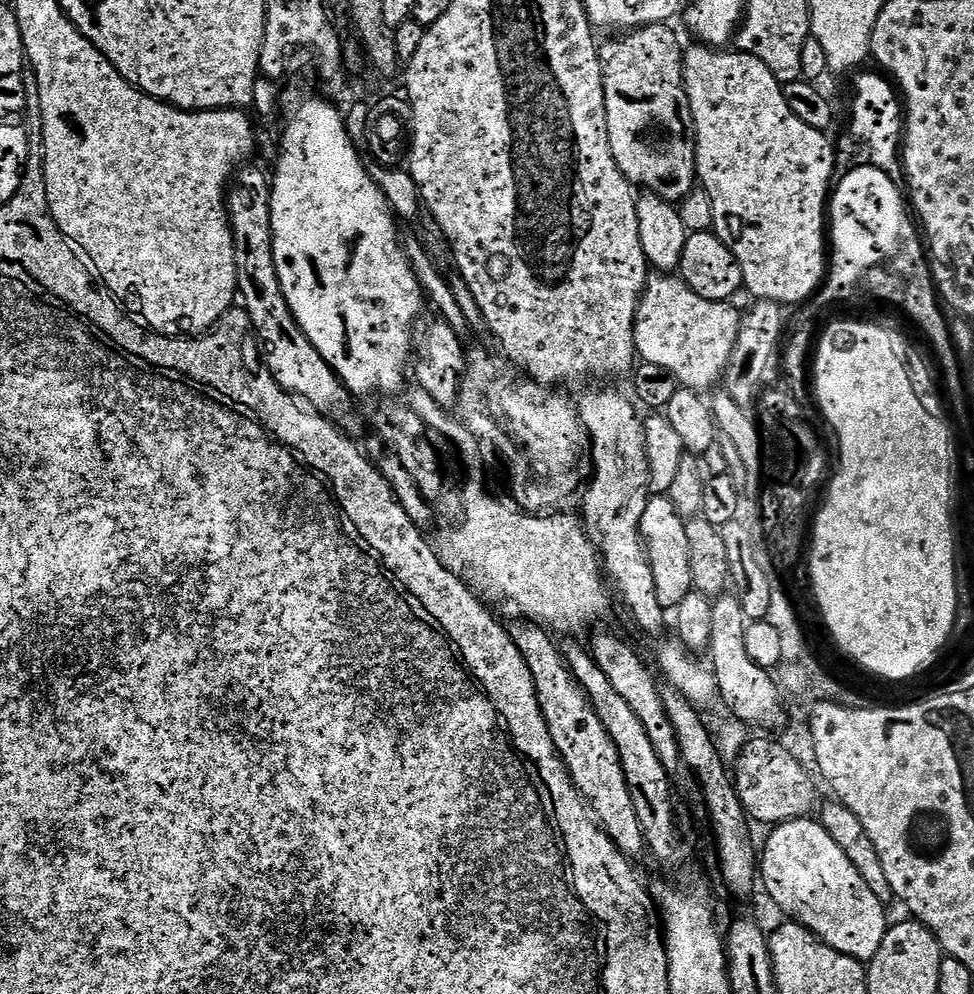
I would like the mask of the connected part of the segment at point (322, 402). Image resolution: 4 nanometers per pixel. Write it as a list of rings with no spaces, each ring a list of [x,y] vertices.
[[[241,167],[237,171],[226,199],[236,251],[238,296],[250,318],[252,331],[262,345],[263,362],[287,392],[310,402],[321,416],[335,422],[341,429],[352,430],[356,424],[356,416],[352,413],[353,393],[340,381],[322,354],[314,350],[310,338],[306,338],[298,326],[286,302],[286,294],[282,294],[282,282],[278,282],[278,270],[274,266],[272,253],[272,186],[269,173],[248,167]]]

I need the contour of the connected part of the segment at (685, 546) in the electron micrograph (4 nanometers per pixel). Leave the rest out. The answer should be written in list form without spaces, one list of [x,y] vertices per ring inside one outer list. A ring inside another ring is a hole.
[[[667,494],[649,495],[640,523],[640,537],[644,539],[648,549],[648,561],[650,570],[654,572],[654,590],[658,590],[658,602],[664,609],[674,610],[680,605],[682,598],[686,598],[686,594],[690,594],[694,589],[691,580],[690,542],[686,539],[686,520]]]

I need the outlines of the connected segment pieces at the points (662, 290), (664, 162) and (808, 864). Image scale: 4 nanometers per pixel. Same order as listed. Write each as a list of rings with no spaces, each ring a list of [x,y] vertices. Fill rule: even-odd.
[[[652,274],[649,275],[648,282],[644,286],[644,295],[640,298],[640,305],[636,311],[636,354],[637,357],[645,364],[658,366],[666,366],[666,370],[670,370],[670,374],[674,374],[677,381],[685,388],[694,388],[697,390],[705,390],[704,388],[712,388],[721,379],[722,373],[727,369],[731,358],[731,351],[734,350],[735,339],[738,338],[741,312],[732,307],[731,303],[723,300],[707,300],[698,294],[694,294],[694,290],[690,290],[688,283],[680,279],[676,274]]]
[[[667,23],[648,24],[645,28],[625,31],[617,40],[599,45],[600,65],[604,75],[606,122],[608,141],[618,162],[618,170],[633,186],[640,190],[656,192],[663,200],[679,202],[697,187],[696,131],[692,125],[692,111],[684,89],[684,54],[676,32]]]
[[[812,818],[778,824],[769,832],[772,833],[768,841],[764,846],[762,844],[762,888],[768,891],[769,898],[788,915],[785,917],[811,930],[834,950],[861,962],[872,960],[882,946],[882,938],[888,933],[890,919],[884,913],[887,912],[886,906],[876,897],[874,890],[862,882],[862,874],[854,870],[842,846],[830,838],[823,824]]]

